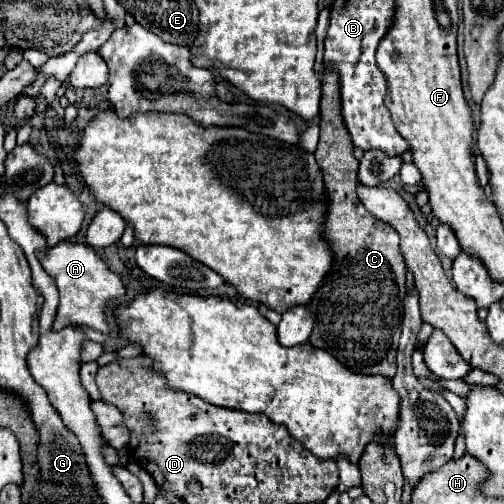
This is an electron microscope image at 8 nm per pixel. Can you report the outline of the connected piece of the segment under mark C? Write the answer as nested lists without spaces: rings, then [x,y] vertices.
[[[324,69],[320,143],[314,155],[328,193],[328,213],[322,229],[334,261],[316,295],[306,305],[316,319],[310,343],[328,351],[354,373],[384,375],[392,379],[396,373],[396,351],[404,317],[406,267],[400,253],[398,233],[388,223],[368,213],[356,195],[358,161],[352,151],[352,139],[348,139],[348,131],[344,131],[344,123],[340,119],[340,91],[336,73]]]

